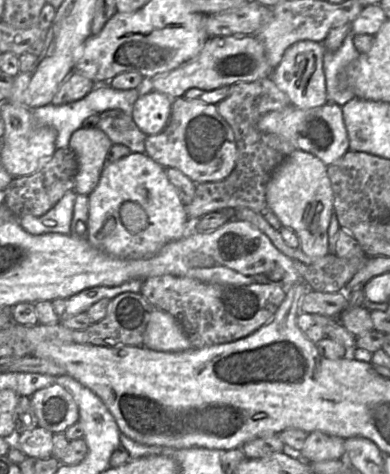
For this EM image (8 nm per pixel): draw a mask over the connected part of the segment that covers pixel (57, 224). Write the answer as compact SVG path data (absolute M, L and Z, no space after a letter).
M71 190L40 217L26 215L18 219L21 227L32 235L47 233L69 234L76 193Z

